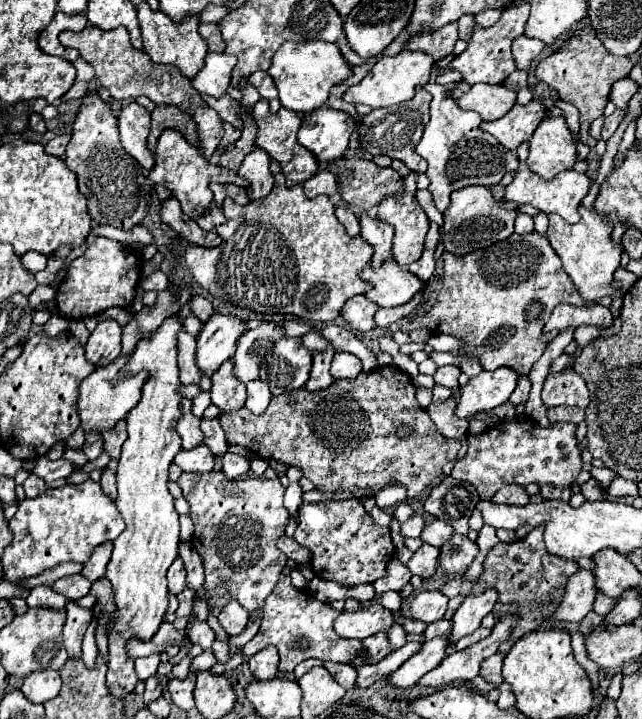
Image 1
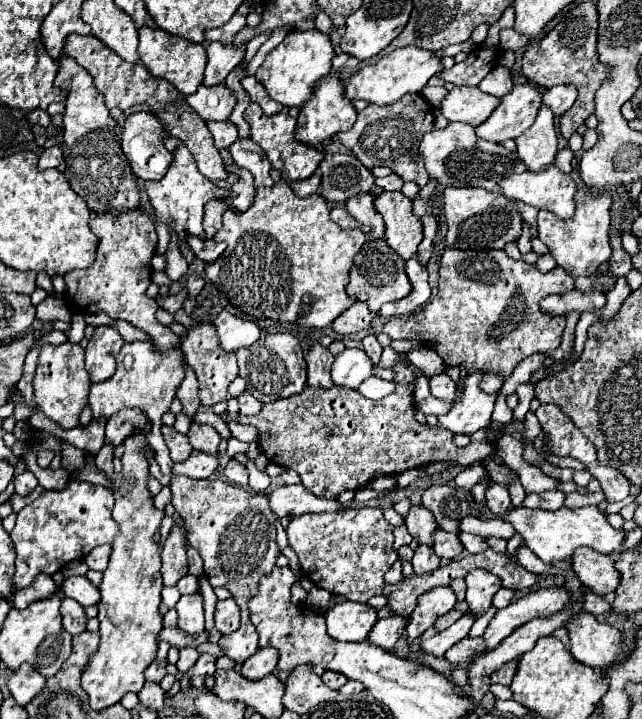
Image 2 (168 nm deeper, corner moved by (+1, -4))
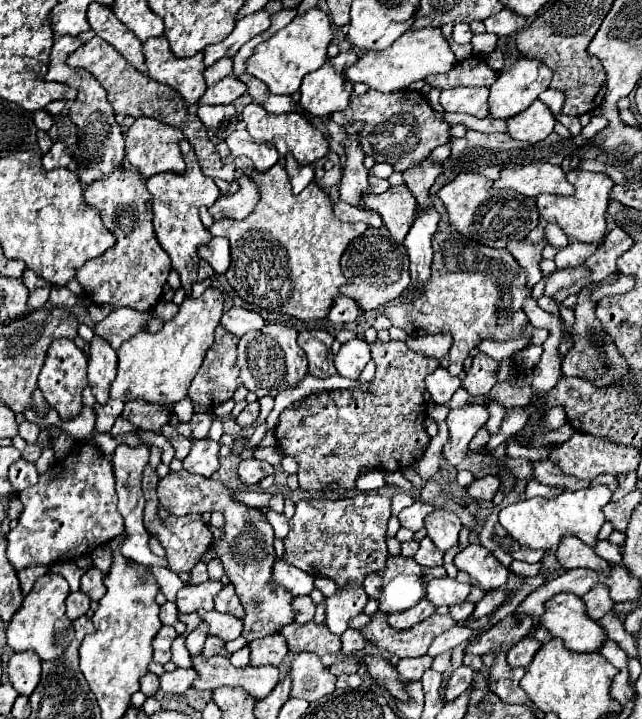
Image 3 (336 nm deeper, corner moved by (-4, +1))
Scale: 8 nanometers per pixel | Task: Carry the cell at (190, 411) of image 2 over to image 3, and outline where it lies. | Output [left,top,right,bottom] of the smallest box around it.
[275,341,439,491]

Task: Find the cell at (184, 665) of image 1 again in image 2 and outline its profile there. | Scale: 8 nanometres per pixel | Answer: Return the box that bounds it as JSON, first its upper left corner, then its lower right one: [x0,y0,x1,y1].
[178,646,198,672]

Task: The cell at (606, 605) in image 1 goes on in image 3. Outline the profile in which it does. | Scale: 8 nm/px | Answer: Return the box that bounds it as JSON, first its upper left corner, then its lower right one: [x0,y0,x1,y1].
[583,583,613,621]

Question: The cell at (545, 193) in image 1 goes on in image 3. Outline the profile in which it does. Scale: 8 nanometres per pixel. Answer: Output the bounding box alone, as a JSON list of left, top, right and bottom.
[493,161,575,199]

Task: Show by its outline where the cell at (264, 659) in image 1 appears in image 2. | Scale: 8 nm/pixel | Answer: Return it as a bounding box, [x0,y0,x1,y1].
[242,648,278,680]

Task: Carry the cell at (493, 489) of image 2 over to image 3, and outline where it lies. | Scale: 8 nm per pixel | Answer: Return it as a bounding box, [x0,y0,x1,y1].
[469,475,501,501]

